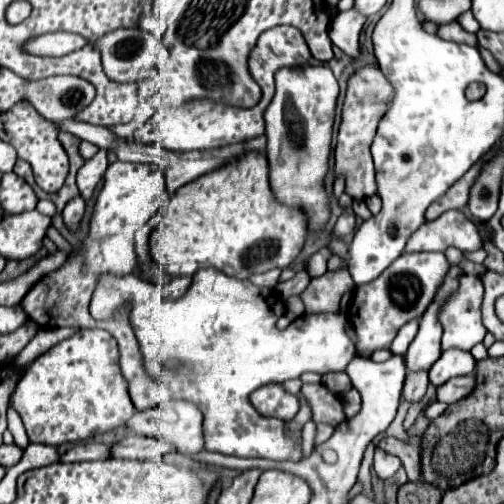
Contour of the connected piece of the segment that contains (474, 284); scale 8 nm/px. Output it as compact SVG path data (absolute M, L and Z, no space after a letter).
M463 274L459 280L459 288L447 296L443 306L439 308L439 322L443 326L443 338L441 348L459 348L459 350L471 350L475 344L483 342L487 328L481 322L481 302L483 302L483 284L479 276Z

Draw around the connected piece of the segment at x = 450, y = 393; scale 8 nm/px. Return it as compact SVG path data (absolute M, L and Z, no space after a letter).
M475 372L467 374L467 376L459 376L459 378L453 378L449 382L445 382L439 390L437 390L437 400L439 402L447 402L447 404L455 404L459 402L461 398L469 396L469 392L473 392L475 388Z

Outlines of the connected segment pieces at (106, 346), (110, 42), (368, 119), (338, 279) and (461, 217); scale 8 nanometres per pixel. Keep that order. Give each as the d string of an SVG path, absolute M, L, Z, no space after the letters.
M97 328L81 330L39 356L13 394L13 408L19 412L29 440L59 446L123 426L135 414L135 408L129 392L125 392L117 360L117 340Z
M117 30L109 32L97 42L103 56L103 70L113 82L139 82L147 80L153 72L155 58L161 44L147 32Z
M365 66L349 78L347 96L345 96L345 104L343 104L343 112L341 112L341 126L339 126L339 134L337 134L335 174L345 176L345 192L351 198L365 200L377 192L375 168L373 168L369 146L373 142L377 122L385 114L391 98L393 98L393 86L389 84L389 80L381 74L381 70L377 66Z
M347 268L337 272L325 272L321 278L313 278L303 292L305 312L333 312L345 292L353 288L353 280Z
M449 210L445 212L441 218L433 220L433 222L425 222L407 242L405 252L445 252L449 246L455 246L457 250L465 252L473 252L481 248L481 238L477 232L477 226L461 212L461 210Z

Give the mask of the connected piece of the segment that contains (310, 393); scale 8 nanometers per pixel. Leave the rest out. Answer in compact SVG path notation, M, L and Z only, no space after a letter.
M303 384L301 394L313 408L313 422L327 422L331 426L337 426L345 420L341 398L331 394L323 384Z

